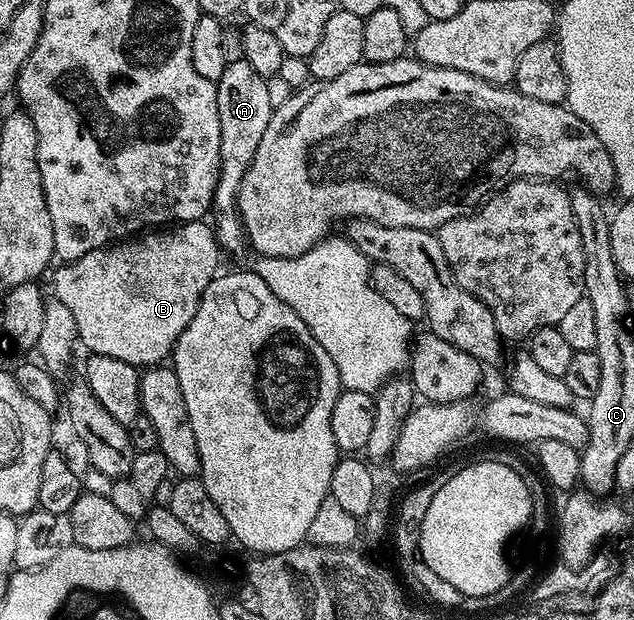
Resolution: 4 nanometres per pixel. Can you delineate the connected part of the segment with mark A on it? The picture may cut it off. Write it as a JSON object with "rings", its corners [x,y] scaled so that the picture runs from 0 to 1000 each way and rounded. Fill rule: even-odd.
{"rings":[[[386,97],[355,106],[352,121],[341,131],[342,171],[345,173],[345,289],[339,295],[339,315],[333,332],[333,361],[342,379],[342,394],[356,410],[388,406],[390,384],[380,348],[374,345],[377,295],[409,244],[409,231],[427,198],[434,166],[421,148],[424,132],[396,102]]]}

